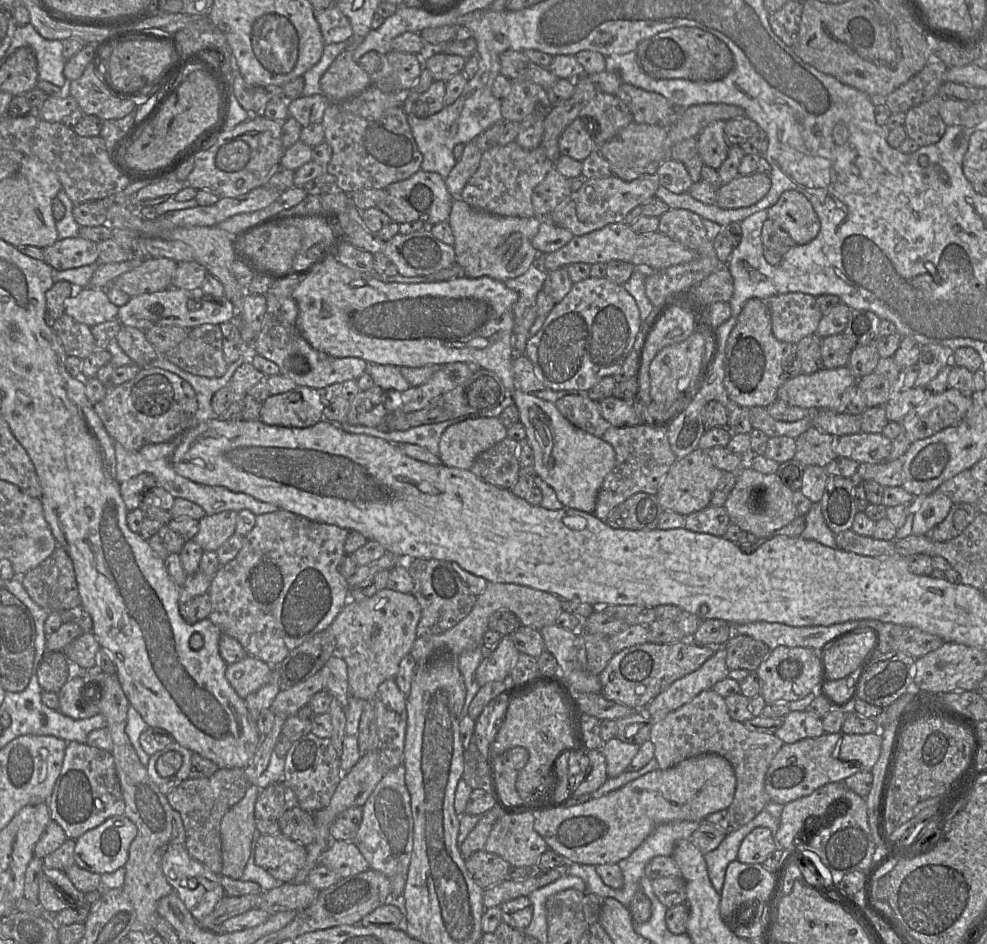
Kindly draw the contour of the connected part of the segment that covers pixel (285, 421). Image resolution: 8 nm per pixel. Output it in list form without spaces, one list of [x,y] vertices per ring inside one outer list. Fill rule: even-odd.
[[[297,386],[294,390],[270,395],[260,412],[260,420],[268,425],[307,428],[323,419],[325,405],[318,389]]]

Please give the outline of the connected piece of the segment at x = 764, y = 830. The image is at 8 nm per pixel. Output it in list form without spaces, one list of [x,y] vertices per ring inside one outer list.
[[[756,827],[741,842],[737,860],[747,864],[762,864],[776,850],[773,835],[767,827]]]

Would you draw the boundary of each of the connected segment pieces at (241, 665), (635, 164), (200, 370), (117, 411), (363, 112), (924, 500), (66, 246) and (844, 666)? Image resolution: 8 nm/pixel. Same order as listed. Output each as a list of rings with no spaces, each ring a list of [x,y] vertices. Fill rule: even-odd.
[[[247,656],[239,662],[229,664],[225,676],[236,693],[246,699],[271,680],[273,669],[270,664]]]
[[[633,121],[597,150],[608,161],[612,174],[624,181],[656,176],[660,164],[669,157],[668,128]]]
[[[202,324],[189,329],[186,338],[165,353],[182,370],[206,378],[222,377],[228,368],[220,325]]]
[[[142,367],[131,380],[112,386],[105,397],[94,404],[94,409],[101,419],[108,434],[129,451],[137,451],[147,444],[168,442],[184,434],[191,428],[191,421],[197,411],[198,403],[193,387],[180,376],[156,367]]]
[[[374,85],[340,102],[329,102],[323,114],[322,126],[325,141],[332,148],[332,156],[325,171],[336,177],[338,189],[347,194],[360,189],[383,189],[420,170],[423,156],[413,138],[403,104],[404,93],[385,93]]]
[[[939,491],[915,497],[910,503],[910,513],[914,514],[912,534],[926,536],[946,518],[953,504],[948,496]]]
[[[82,238],[58,239],[43,249],[43,261],[54,270],[67,270],[98,262],[97,243]]]
[[[863,632],[846,637],[831,647],[825,654],[825,666],[832,681],[859,672],[876,639],[871,632]]]

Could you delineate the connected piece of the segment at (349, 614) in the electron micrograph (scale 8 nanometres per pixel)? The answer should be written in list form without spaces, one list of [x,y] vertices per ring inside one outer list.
[[[389,588],[373,596],[347,602],[330,629],[335,637],[335,655],[347,664],[349,694],[364,702],[372,702],[381,683],[394,679],[401,660],[411,653],[417,639],[421,607],[413,594]]]

